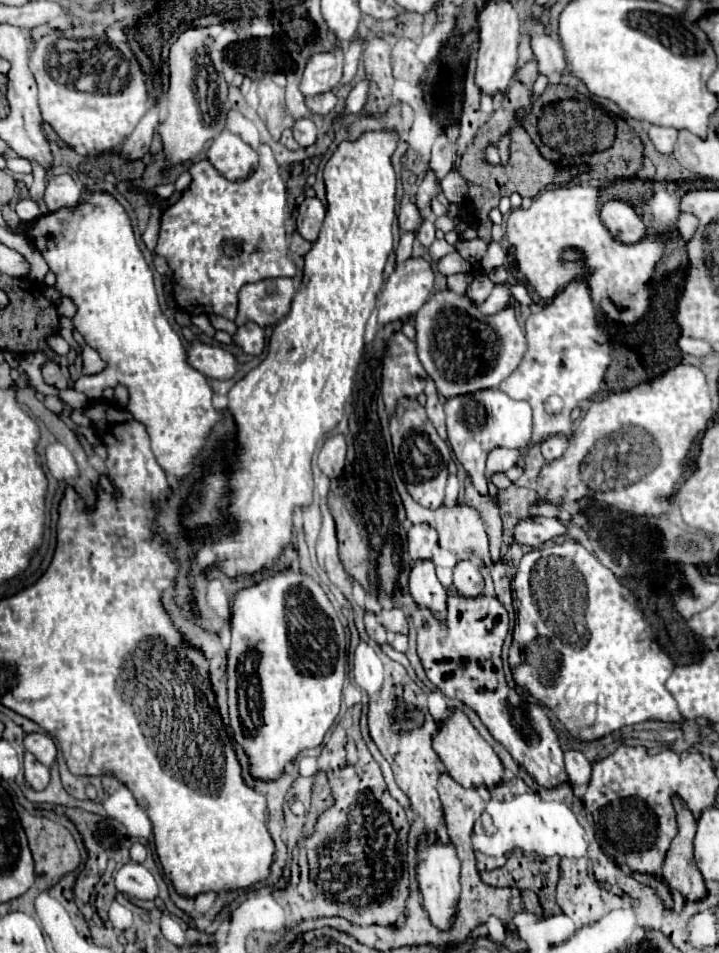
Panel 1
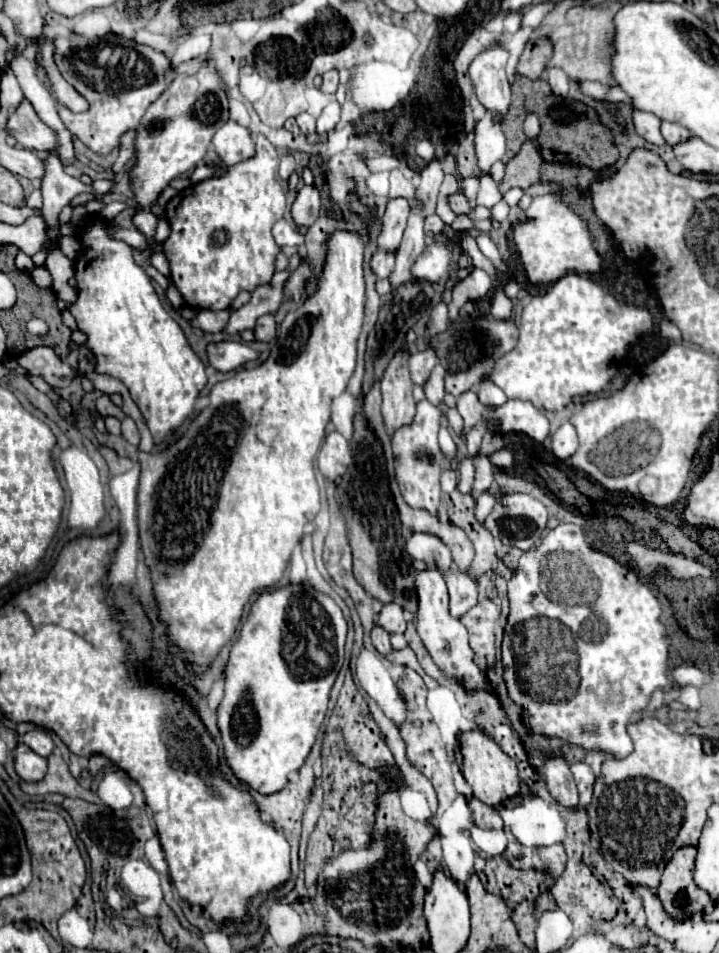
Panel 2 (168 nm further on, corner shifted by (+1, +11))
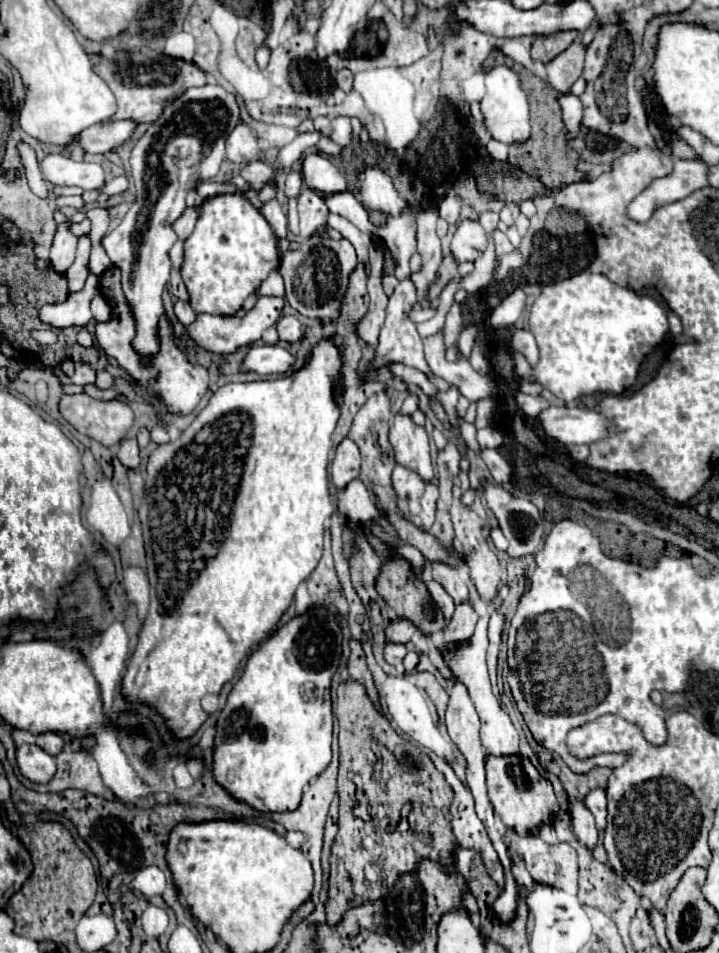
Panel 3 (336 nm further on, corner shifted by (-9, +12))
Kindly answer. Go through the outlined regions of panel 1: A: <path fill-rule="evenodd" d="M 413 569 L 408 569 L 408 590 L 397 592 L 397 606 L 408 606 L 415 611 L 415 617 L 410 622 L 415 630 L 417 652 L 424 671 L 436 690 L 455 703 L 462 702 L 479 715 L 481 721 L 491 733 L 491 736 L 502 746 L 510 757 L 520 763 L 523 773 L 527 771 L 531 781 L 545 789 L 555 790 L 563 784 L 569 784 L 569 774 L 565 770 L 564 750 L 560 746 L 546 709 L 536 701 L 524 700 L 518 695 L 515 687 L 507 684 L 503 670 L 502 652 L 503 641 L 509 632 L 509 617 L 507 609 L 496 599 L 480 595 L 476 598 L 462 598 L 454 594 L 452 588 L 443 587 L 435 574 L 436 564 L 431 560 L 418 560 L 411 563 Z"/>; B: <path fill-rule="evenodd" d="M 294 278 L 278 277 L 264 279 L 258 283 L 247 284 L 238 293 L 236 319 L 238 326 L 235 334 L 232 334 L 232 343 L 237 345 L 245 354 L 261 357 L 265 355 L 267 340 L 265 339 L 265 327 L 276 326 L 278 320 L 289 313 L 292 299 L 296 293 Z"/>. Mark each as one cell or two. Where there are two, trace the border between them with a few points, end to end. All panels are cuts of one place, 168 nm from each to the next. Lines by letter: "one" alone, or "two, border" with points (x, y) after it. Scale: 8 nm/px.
A: two, border (446, 588), (447, 613), (442, 622), (428, 609), (423, 609), (419, 606), (407, 590)
B: two, border (238, 326), (248, 321), (253, 321), (263, 328)

